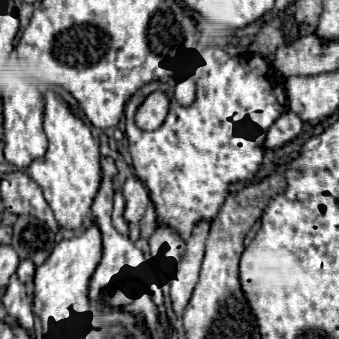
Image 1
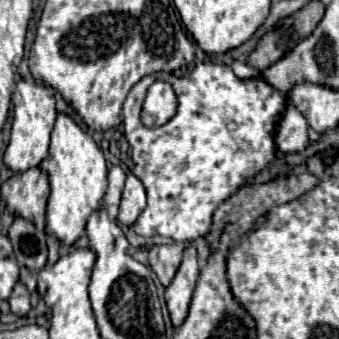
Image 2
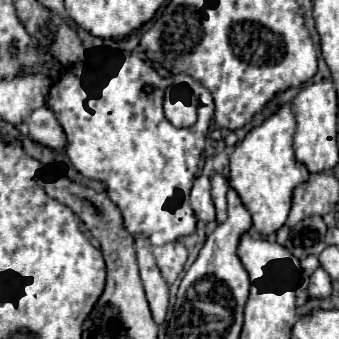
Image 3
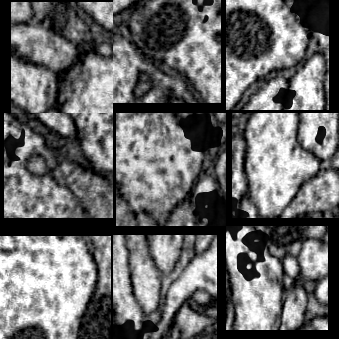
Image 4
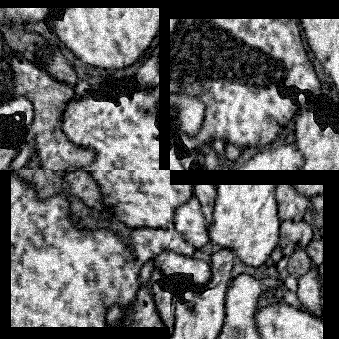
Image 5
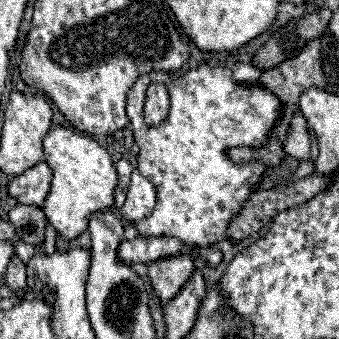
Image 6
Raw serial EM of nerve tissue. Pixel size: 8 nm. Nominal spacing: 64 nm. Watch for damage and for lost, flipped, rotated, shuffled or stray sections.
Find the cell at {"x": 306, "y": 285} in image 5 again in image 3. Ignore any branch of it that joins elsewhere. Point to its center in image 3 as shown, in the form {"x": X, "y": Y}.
{"x": 319, "y": 288}

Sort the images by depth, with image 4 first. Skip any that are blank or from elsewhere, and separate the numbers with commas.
4, 1, 3, 2, 6, 5

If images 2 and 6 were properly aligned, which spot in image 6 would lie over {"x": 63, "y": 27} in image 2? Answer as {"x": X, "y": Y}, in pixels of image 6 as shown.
{"x": 50, "y": 30}

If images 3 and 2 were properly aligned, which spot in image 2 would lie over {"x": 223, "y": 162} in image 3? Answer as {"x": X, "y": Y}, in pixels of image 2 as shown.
{"x": 110, "y": 164}

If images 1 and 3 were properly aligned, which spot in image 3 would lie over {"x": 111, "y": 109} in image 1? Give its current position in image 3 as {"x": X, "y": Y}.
{"x": 223, "y": 108}

